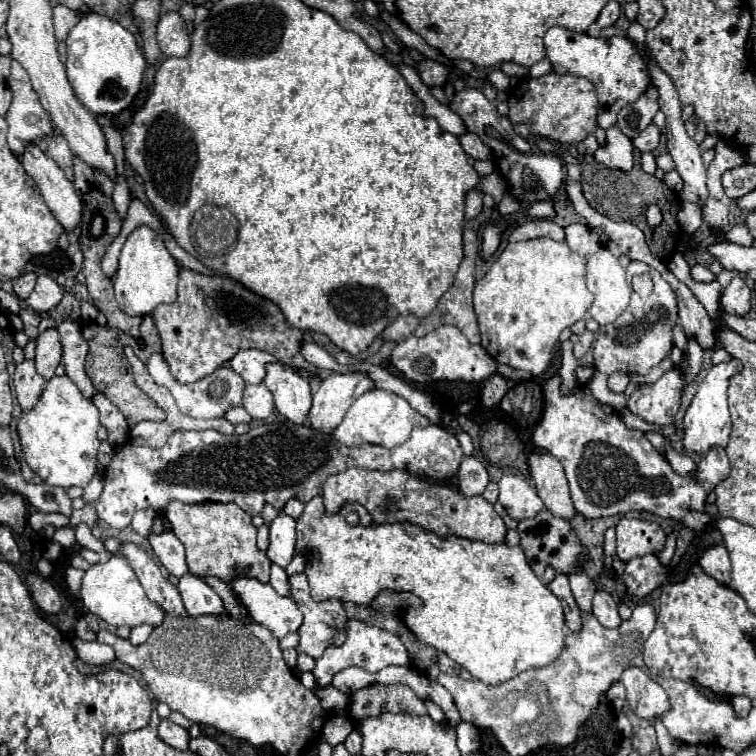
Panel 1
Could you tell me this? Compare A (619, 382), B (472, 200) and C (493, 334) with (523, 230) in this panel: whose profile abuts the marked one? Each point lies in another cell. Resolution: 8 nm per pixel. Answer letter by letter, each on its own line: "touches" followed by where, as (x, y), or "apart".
A: apart
B: apart
C: touches (537, 237)

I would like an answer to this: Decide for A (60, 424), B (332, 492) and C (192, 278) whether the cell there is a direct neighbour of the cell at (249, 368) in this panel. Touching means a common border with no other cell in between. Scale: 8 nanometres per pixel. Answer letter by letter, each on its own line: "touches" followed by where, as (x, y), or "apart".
A: apart
B: apart
C: touches (255, 349)

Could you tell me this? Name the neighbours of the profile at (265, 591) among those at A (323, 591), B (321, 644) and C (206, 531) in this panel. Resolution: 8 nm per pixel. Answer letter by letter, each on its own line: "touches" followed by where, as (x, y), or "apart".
A: apart
B: touches (299, 611)
C: touches (249, 577)

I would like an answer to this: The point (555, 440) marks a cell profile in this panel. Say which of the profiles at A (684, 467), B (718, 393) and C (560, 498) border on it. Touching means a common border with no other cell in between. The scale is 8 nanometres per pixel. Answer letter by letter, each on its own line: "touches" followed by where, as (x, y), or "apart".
A: touches (679, 473)
B: touches (710, 449)
C: touches (565, 476)

